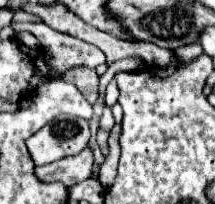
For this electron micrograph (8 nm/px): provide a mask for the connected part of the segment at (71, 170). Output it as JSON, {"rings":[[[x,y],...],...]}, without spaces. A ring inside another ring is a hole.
{"rings":[[[85,148],[85,152],[77,156],[71,156],[71,158],[67,156],[65,160],[37,166],[35,176],[39,182],[45,182],[45,184],[61,182],[63,186],[69,188],[81,180],[87,180],[91,174],[91,166],[93,166],[93,154],[91,154],[91,148]]]}

